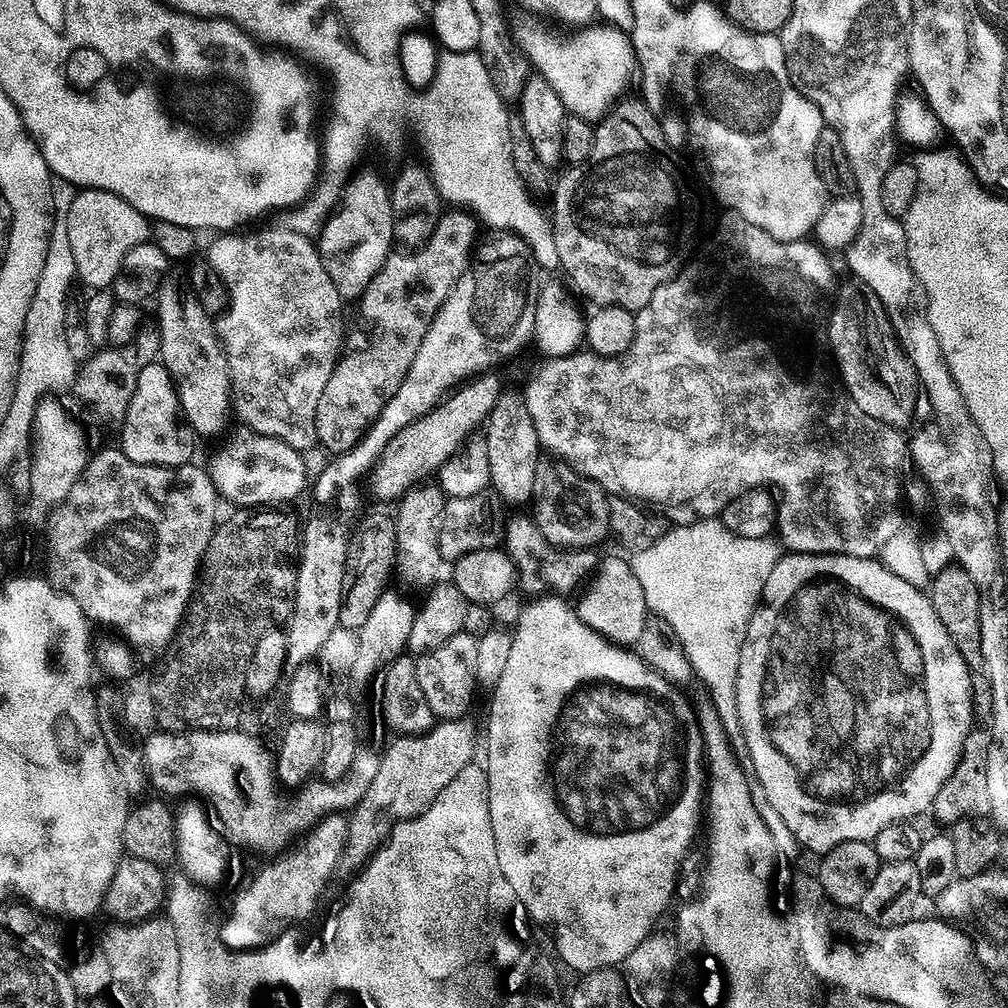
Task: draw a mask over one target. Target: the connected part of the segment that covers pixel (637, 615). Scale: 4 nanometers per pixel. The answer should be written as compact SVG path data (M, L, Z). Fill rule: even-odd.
M602 558L585 588L575 605L576 616L583 624L590 626L618 646L634 646L632 644L643 639L646 630L644 616L648 614L648 607L645 595L642 594L642 586L639 585L638 578L635 578L632 572L631 563L626 558Z

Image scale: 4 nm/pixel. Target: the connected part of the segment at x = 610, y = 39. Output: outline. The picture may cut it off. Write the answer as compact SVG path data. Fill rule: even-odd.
M528 14L526 15L524 21L521 22L520 25L515 25L514 28L514 39L516 42L516 47L520 49L521 52L524 53L525 56L528 58L528 63L531 65L533 69L539 74L542 79L545 79L546 82L550 84L554 88L554 91L556 94L558 94L558 98L561 99L561 102L563 102L565 109L571 115L574 116L580 116L583 118L583 120L589 121L589 122L596 122L599 121L601 118L608 115L608 109L612 107L613 104L617 103L625 95L624 92L628 88L628 83L633 83L634 80L634 73L637 71L638 65L636 62L636 52L632 49L632 42L629 36L629 33L625 31L623 28L617 28L607 22L601 23L601 28L596 28L597 26L580 26L575 29L576 32L573 34L573 36L564 36L560 40L560 36L558 33L555 32L552 28L547 28L546 25L543 24L543 19L537 18L535 15Z

